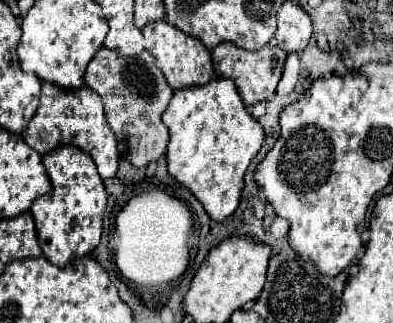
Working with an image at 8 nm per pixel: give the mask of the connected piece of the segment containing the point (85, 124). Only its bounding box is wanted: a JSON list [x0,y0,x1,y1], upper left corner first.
[22,83,120,179]

